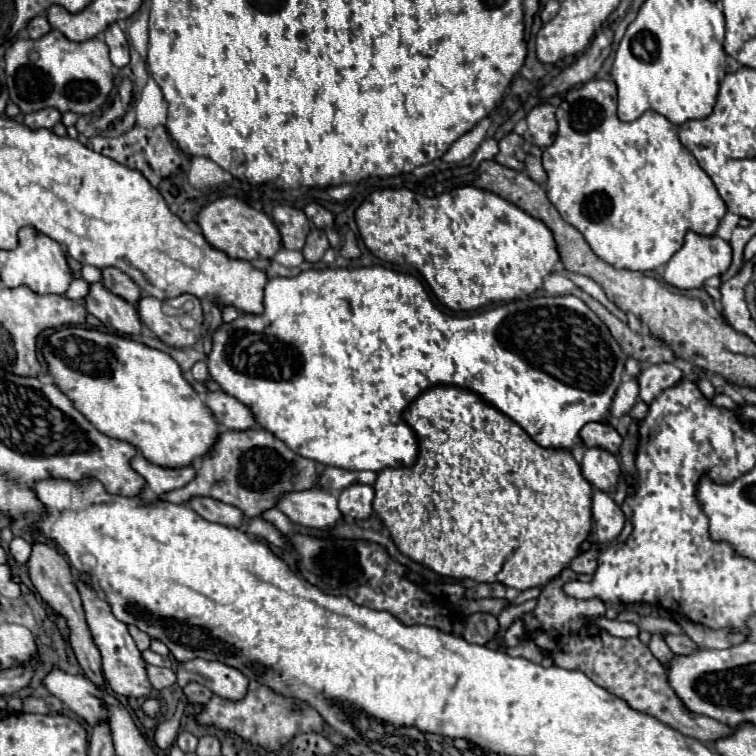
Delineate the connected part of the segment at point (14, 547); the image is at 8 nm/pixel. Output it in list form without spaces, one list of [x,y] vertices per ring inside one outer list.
[[[14,537],[10,541],[10,555],[18,561],[18,563],[26,563],[28,557],[30,557],[30,543],[20,539],[20,537]]]

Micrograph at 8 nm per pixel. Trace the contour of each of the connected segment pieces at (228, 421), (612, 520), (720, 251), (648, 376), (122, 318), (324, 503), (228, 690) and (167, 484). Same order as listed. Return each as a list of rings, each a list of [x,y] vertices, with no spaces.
[[[214,391],[208,393],[204,399],[206,407],[212,411],[214,419],[224,427],[224,429],[234,429],[234,431],[244,431],[254,425],[254,417],[246,405],[236,401],[234,397]]]
[[[596,491],[592,495],[592,519],[594,519],[594,537],[600,545],[612,543],[626,523],[622,509],[604,491]]]
[[[688,231],[684,237],[684,245],[682,249],[666,263],[666,271],[664,271],[664,281],[672,287],[678,289],[696,289],[702,287],[706,279],[714,277],[714,275],[722,275],[732,261],[732,251],[728,241],[720,239],[718,235],[698,235],[694,231]]]
[[[672,363],[652,365],[644,371],[640,371],[636,381],[640,387],[638,397],[646,403],[652,403],[664,389],[674,387],[674,383],[678,383],[678,369]]]
[[[90,283],[84,307],[106,327],[116,329],[122,335],[138,335],[142,329],[142,323],[138,323],[136,307],[122,297],[110,293],[102,283]]]
[[[320,487],[284,493],[280,495],[276,507],[290,521],[312,529],[332,527],[342,517],[338,511],[338,499]]]
[[[206,659],[180,663],[178,685],[184,687],[188,681],[206,683],[206,687],[210,687],[214,695],[220,695],[224,699],[234,699],[234,701],[242,699],[242,695],[246,695],[246,689],[248,689],[248,679],[246,675],[242,675],[242,671],[230,665],[224,665],[218,661],[206,661]]]
[[[138,453],[132,459],[132,467],[148,481],[148,487],[156,495],[162,495],[162,493],[172,491],[172,489],[180,489],[180,487],[188,485],[196,477],[194,465],[178,467],[178,469],[168,469],[168,467],[160,467],[160,465],[150,463],[148,459],[144,459],[142,453]]]

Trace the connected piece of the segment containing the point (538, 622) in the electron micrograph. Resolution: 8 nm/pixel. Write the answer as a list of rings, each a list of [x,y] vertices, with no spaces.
[[[566,567],[556,579],[550,581],[550,585],[546,585],[542,589],[534,611],[530,611],[522,617],[526,635],[548,657],[552,657],[556,667],[582,671],[596,685],[604,687],[618,699],[626,701],[632,709],[656,717],[658,721],[670,725],[672,729],[680,731],[686,737],[698,739],[702,743],[712,743],[712,741],[716,741],[720,737],[728,737],[732,733],[732,727],[728,727],[716,719],[710,719],[706,715],[692,713],[690,709],[684,707],[684,703],[680,701],[680,697],[674,693],[674,689],[668,683],[666,669],[658,663],[658,659],[654,659],[650,649],[644,643],[640,643],[638,637],[632,637],[632,639],[614,637],[614,641],[610,641],[612,645],[606,645],[606,639],[608,639],[606,633],[600,627],[588,623],[588,619],[602,617],[606,611],[606,605],[600,599],[568,597],[562,591],[562,583],[566,583],[568,579],[592,579],[592,575],[578,575],[570,567]]]

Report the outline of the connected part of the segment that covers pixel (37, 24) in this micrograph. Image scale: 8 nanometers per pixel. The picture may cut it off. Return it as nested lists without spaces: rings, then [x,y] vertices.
[[[38,15],[38,17],[34,17],[34,19],[26,25],[26,31],[28,31],[28,35],[30,35],[32,39],[38,39],[38,37],[42,37],[42,35],[46,35],[46,33],[50,31],[50,23],[48,23],[48,19],[46,19],[44,15]]]

